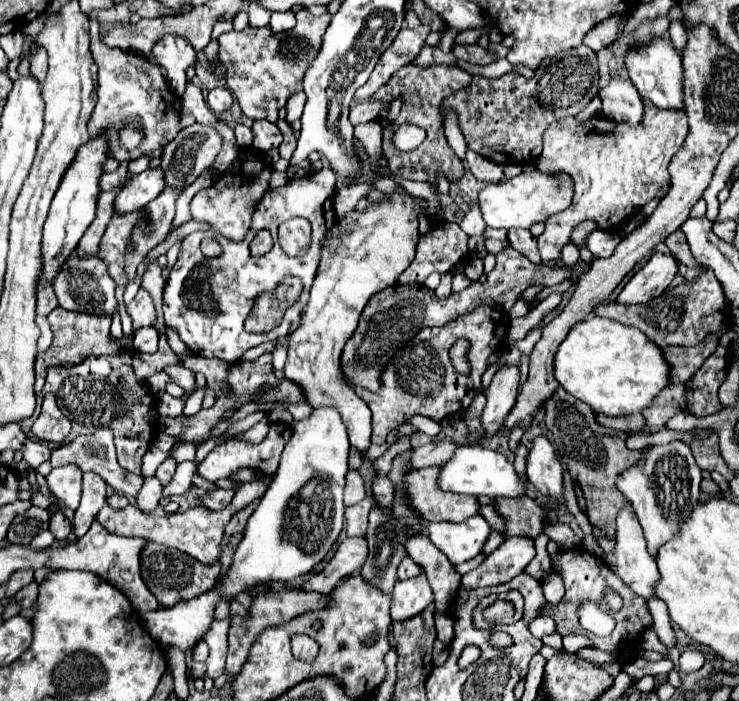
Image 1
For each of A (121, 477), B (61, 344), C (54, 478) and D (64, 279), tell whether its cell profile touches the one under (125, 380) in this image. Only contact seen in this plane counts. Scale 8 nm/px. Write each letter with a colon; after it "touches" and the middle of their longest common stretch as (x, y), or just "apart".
A: touches (114, 445)
B: touches (79, 363)
C: apart
D: apart

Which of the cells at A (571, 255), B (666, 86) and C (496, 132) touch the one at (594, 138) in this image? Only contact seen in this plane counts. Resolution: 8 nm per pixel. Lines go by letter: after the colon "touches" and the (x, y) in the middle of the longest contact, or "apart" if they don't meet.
A: touches (562, 248)
B: touches (660, 108)
C: touches (546, 130)

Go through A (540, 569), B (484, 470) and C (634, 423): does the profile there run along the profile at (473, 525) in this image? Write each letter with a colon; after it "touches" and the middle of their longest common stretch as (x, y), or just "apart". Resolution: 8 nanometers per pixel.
A: apart
B: apart
C: apart

